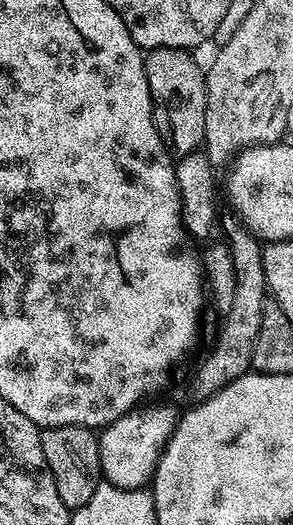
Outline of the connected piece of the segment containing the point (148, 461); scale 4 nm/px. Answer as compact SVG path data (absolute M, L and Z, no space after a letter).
M143 404L134 410L130 410L125 416L121 416L115 422L110 422L108 426L102 427L101 433L99 434L99 455L101 456L101 468L103 469L103 478L106 481L112 482L114 486L120 486L126 490L138 490L140 488L146 487L148 483L154 479L155 476L155 466L159 463L159 456L162 454L163 449L166 448L167 442L171 439L171 433L175 430L175 426L180 420L181 414L177 409L174 410L171 406L147 406L151 404Z

